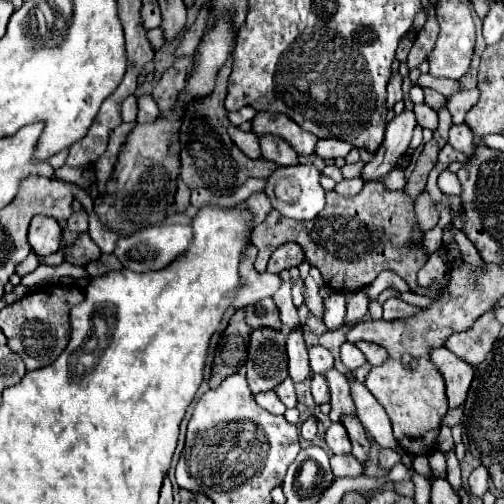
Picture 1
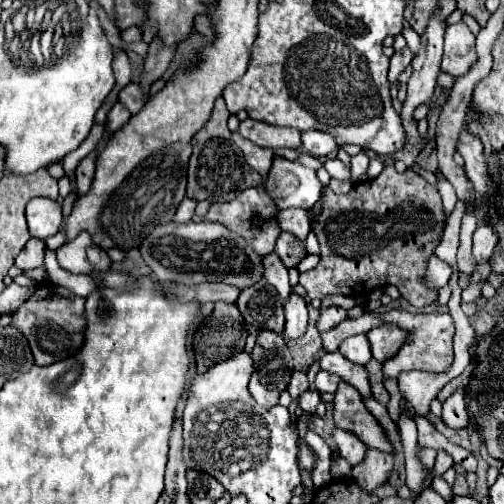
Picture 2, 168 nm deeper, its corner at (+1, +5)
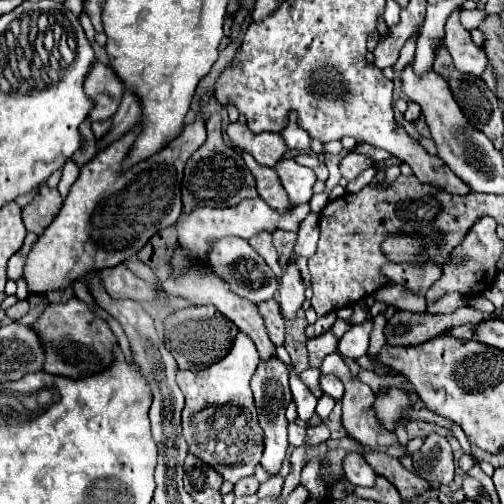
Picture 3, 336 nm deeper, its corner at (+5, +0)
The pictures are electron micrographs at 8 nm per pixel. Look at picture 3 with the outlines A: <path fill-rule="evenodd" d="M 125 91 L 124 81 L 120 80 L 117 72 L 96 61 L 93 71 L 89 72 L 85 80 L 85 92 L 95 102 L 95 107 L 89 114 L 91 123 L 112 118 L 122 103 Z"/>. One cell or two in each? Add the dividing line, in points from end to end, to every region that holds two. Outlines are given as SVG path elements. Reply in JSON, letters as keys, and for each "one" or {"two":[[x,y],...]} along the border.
{"A":"one"}

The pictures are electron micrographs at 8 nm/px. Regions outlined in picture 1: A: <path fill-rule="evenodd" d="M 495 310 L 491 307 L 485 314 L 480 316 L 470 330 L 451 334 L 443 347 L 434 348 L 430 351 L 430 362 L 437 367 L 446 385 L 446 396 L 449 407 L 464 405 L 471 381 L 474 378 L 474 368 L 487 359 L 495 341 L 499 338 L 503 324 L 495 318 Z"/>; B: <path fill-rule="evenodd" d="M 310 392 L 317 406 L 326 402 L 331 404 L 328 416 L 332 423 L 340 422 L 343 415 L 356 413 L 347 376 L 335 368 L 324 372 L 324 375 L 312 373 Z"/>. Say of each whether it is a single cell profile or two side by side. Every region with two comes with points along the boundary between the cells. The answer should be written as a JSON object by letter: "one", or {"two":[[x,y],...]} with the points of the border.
{"A":{"two":[[443,347],[449,349],[473,369]]},"B":{"two":[[324,375],[328,385],[329,402]]}}

